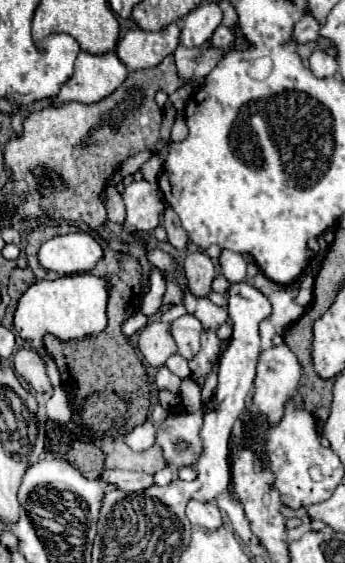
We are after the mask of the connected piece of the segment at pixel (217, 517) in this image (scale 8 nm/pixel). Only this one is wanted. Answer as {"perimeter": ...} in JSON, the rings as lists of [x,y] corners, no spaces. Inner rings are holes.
{"perimeter":[[[190,499],[186,505],[186,515],[192,521],[192,525],[202,525],[208,531],[222,527],[222,513],[220,513],[218,505],[212,501],[200,503],[196,499]]]}

